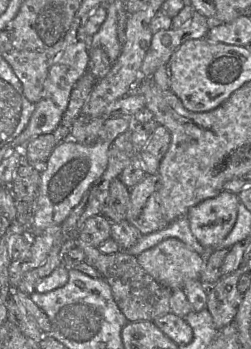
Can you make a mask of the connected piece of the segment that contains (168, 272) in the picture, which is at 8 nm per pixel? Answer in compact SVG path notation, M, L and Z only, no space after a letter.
M169 238L137 256L139 265L154 280L170 289L182 289L190 280L199 280L206 257L190 249L176 238Z

